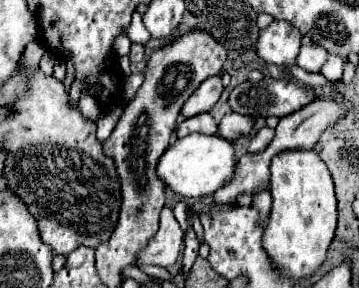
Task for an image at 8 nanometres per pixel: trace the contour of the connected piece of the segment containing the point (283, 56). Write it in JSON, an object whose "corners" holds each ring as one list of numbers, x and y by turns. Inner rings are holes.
{"corners":[[274,20,268,28,260,32,260,40,256,42,256,52,264,62,278,66,296,64,296,54,302,46,302,34,296,26,286,20]]}

